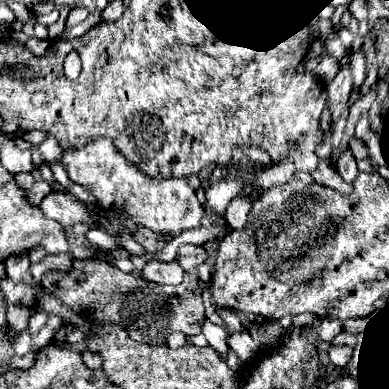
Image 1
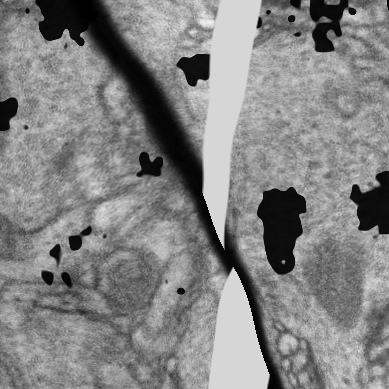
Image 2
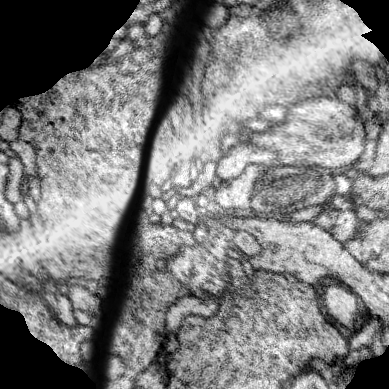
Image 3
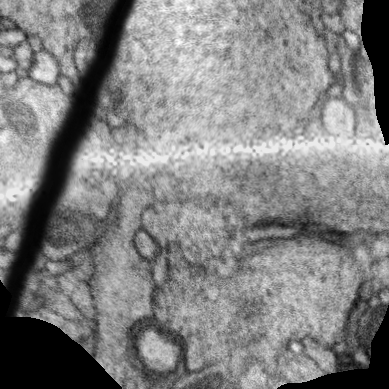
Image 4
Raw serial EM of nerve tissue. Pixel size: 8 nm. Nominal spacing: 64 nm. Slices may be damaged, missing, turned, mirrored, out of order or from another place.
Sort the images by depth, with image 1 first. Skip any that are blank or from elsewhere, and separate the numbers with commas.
1, 2, 3, 4

